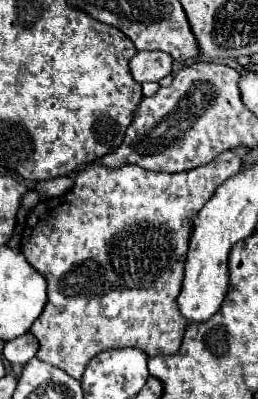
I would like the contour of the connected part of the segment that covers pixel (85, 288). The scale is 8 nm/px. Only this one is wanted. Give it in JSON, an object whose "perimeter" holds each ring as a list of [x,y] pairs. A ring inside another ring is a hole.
{"perimeter":[[[232,150],[206,166],[178,174],[150,172],[140,166],[110,168],[94,164],[74,176],[74,186],[64,196],[38,202],[26,218],[20,240],[24,258],[48,280],[48,304],[30,328],[40,342],[36,358],[80,380],[86,364],[104,350],[136,348],[148,358],[176,354],[186,330],[186,320],[178,312],[176,296],[182,286],[194,218],[214,196],[214,190],[240,170],[242,160]]]}

